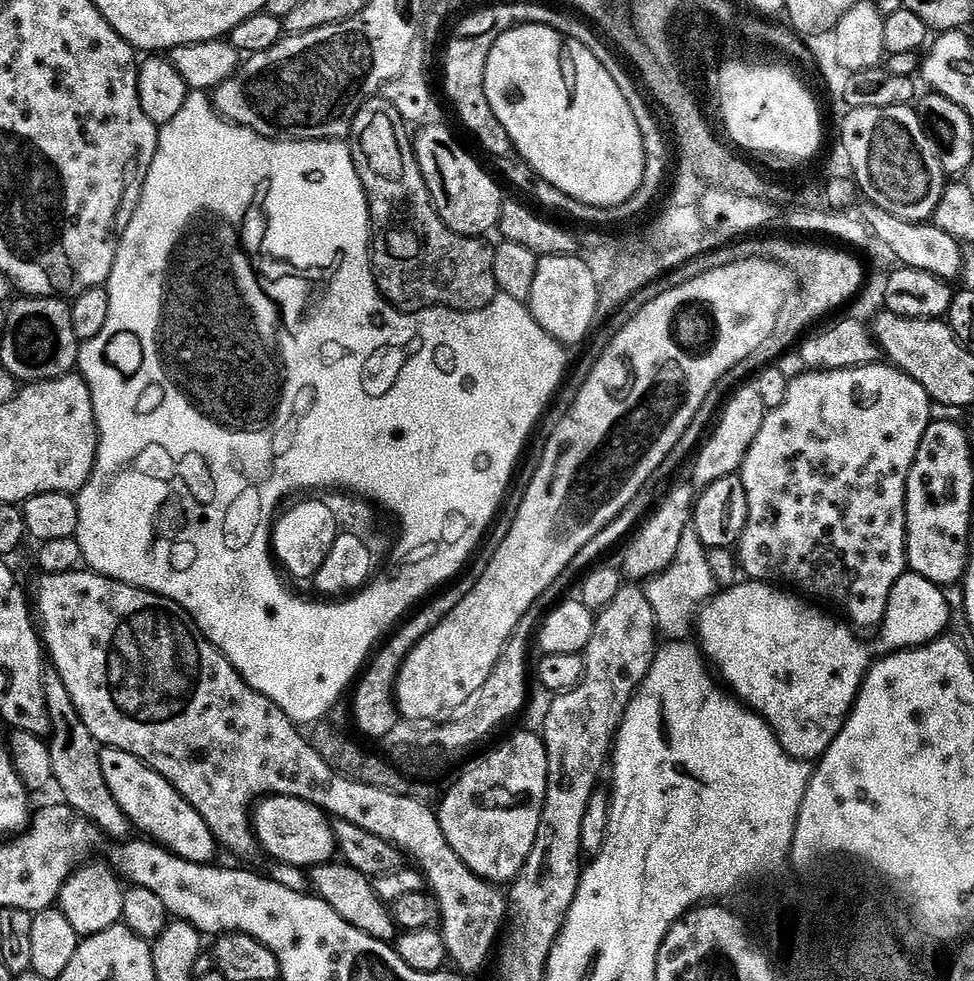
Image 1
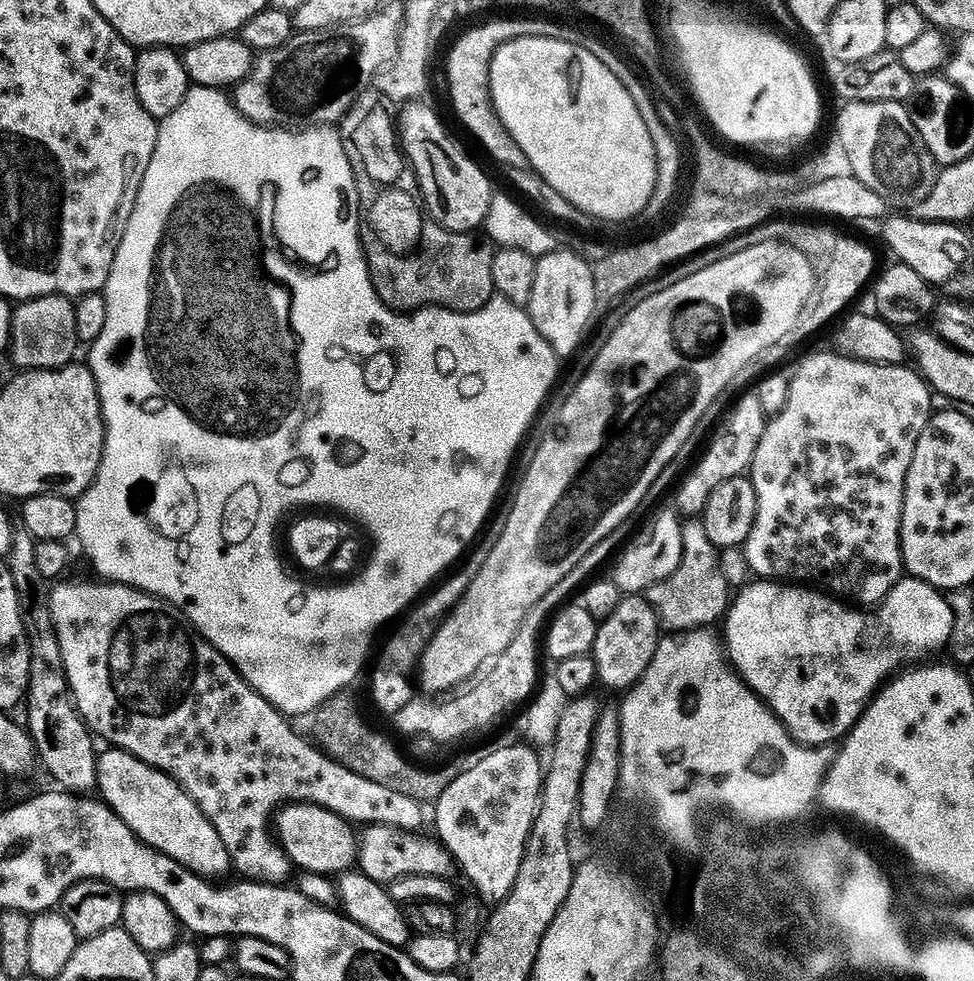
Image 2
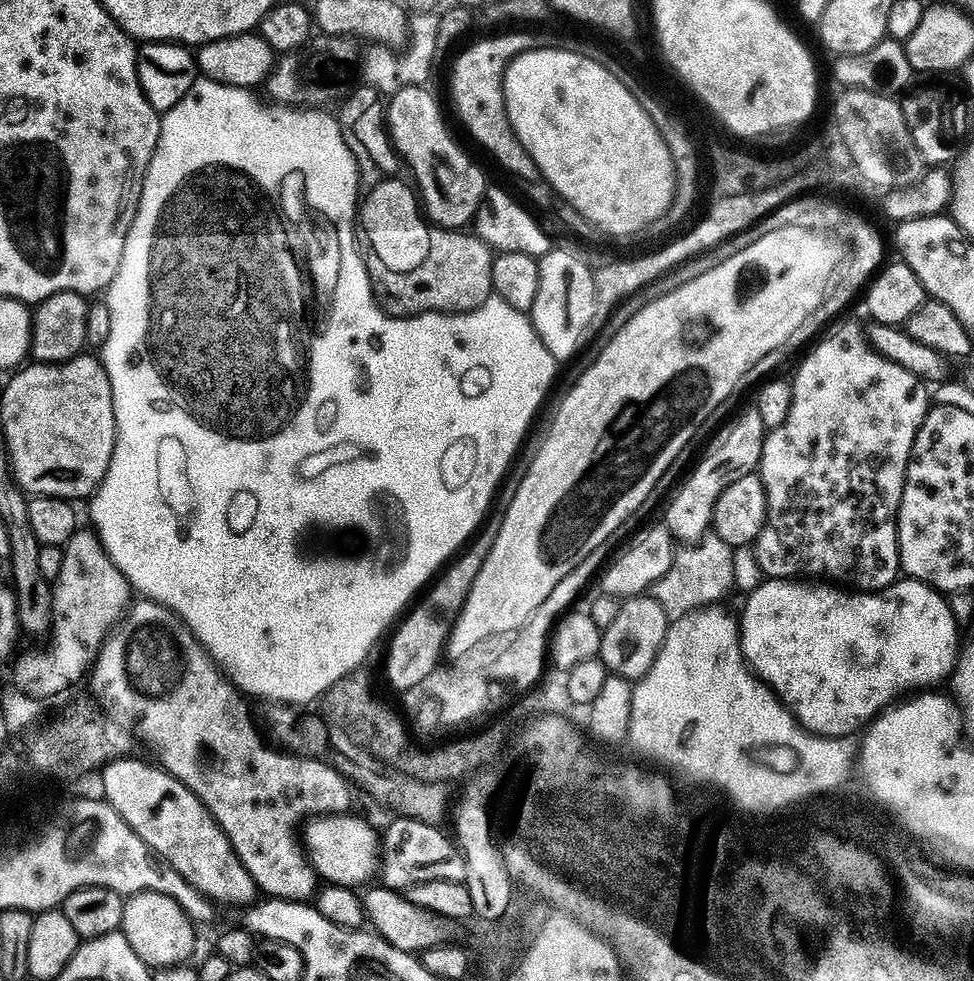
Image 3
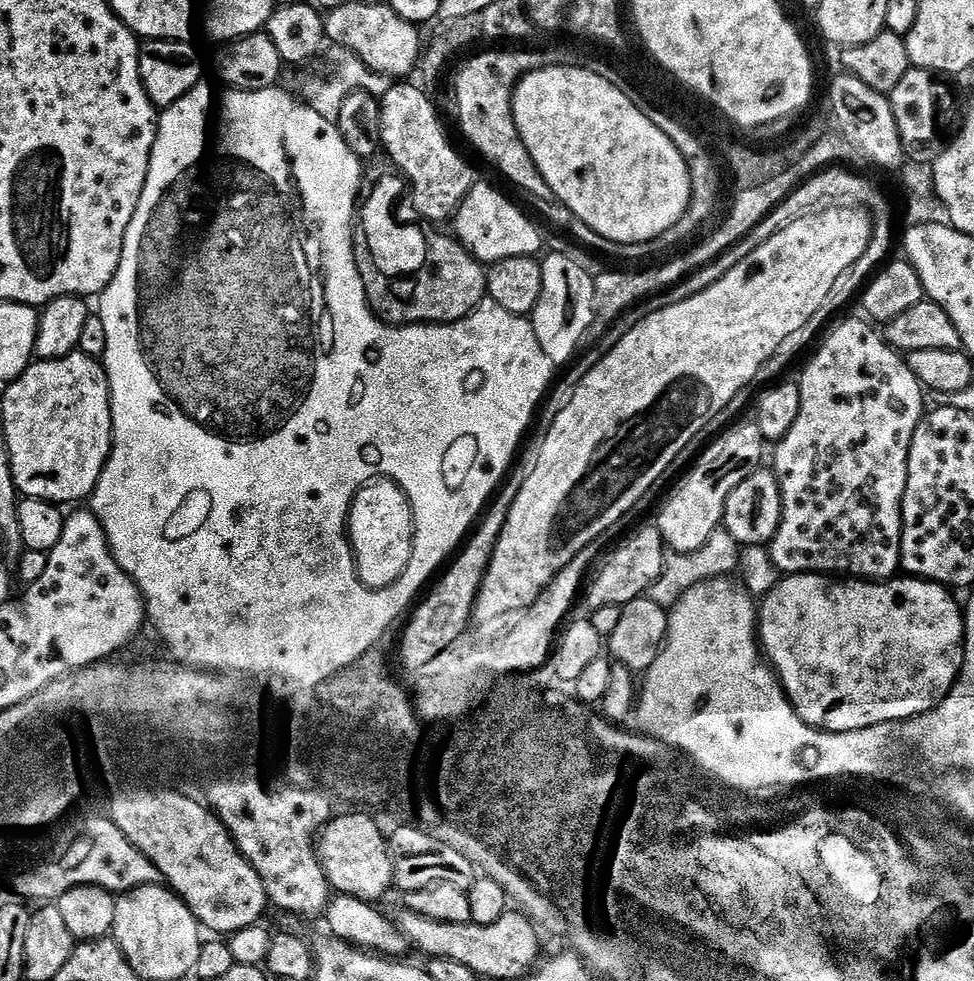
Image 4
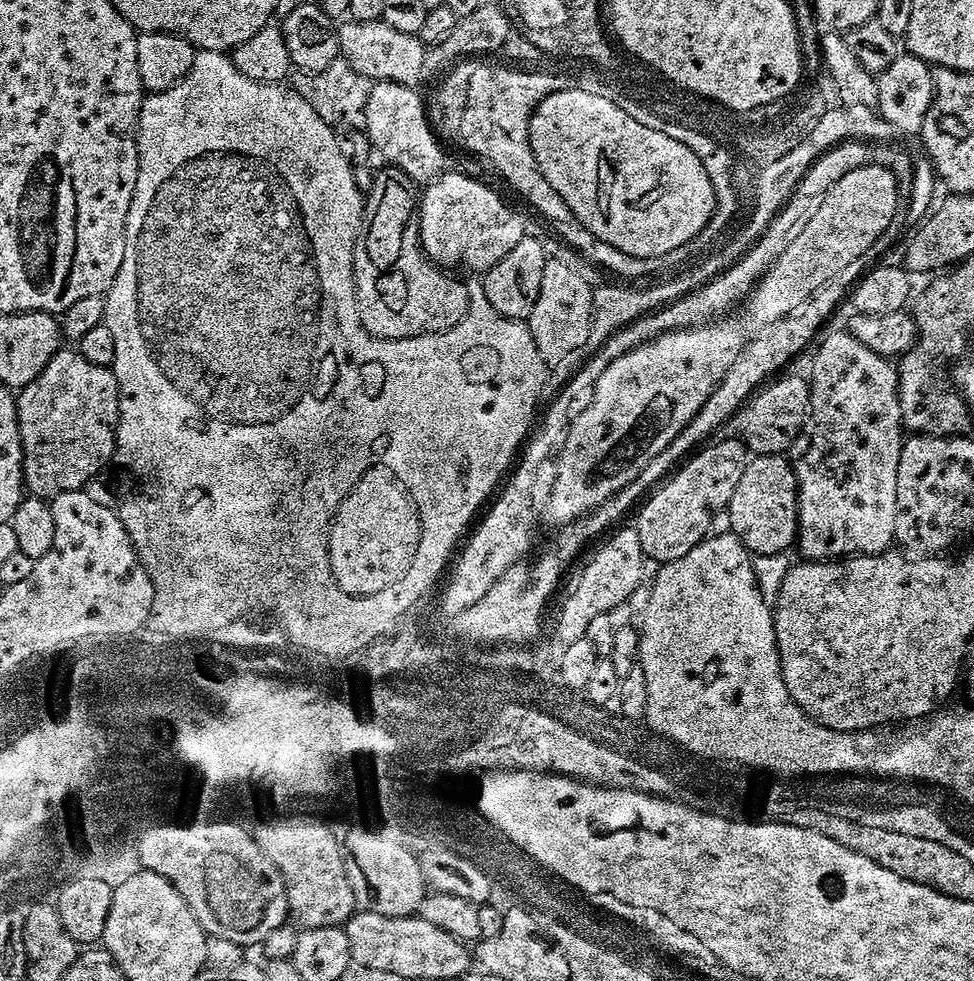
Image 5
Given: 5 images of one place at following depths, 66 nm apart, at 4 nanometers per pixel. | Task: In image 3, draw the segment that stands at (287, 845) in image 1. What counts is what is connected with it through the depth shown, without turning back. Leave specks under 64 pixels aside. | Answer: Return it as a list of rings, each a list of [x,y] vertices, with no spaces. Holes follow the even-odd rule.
[[[337,814],[312,818],[303,825],[302,847],[307,863],[329,885],[337,888],[355,889],[356,884],[367,885],[368,879],[378,872],[380,841],[375,832],[364,820],[353,814]]]

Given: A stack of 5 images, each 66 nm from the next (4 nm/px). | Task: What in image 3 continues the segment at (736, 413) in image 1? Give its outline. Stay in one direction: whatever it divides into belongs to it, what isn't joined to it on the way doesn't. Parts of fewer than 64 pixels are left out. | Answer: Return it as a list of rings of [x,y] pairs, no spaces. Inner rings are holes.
[[[748,410],[737,420],[730,421],[713,440],[710,440],[702,459],[691,469],[687,479],[679,485],[680,493],[678,488],[671,497],[673,500],[668,508],[666,527],[677,541],[684,540],[680,542],[690,545],[709,535],[713,527],[712,519],[718,506],[718,498],[722,498],[724,491],[734,486],[734,482],[753,475],[759,469],[765,439],[766,429],[762,418],[754,410]]]

